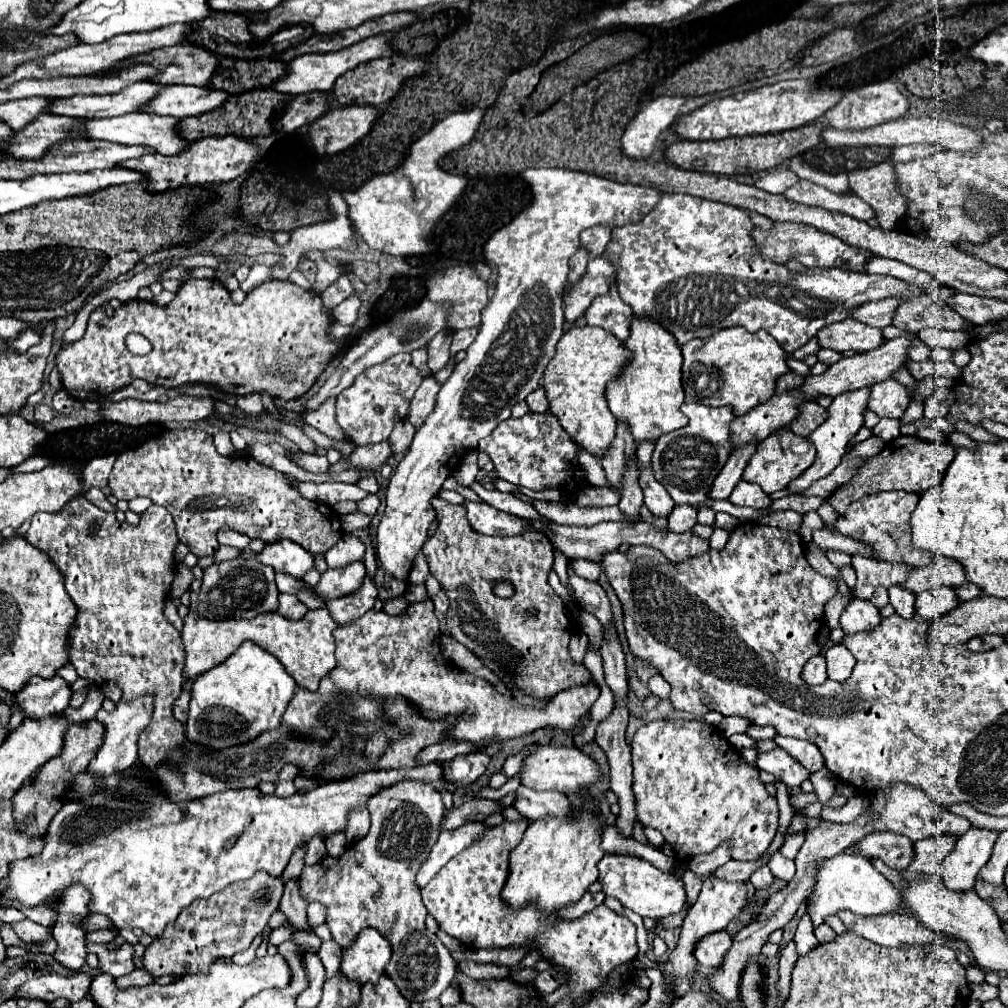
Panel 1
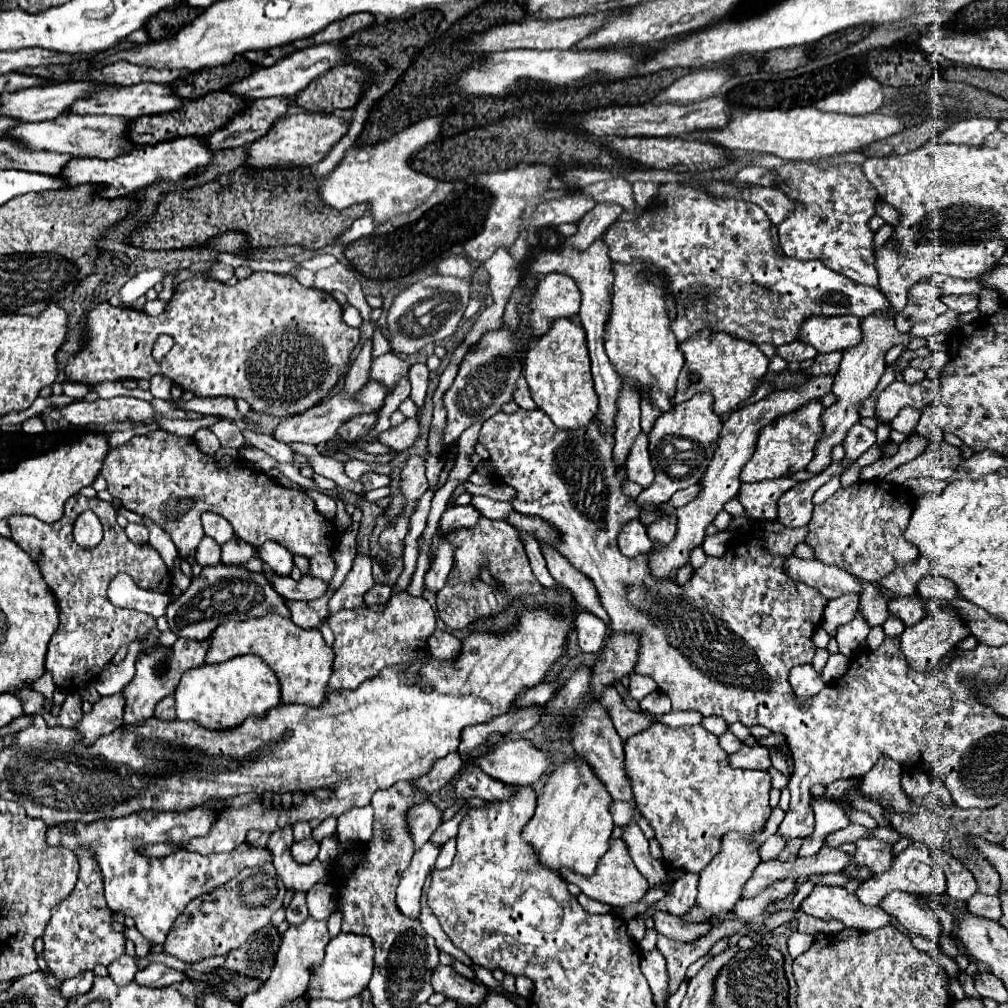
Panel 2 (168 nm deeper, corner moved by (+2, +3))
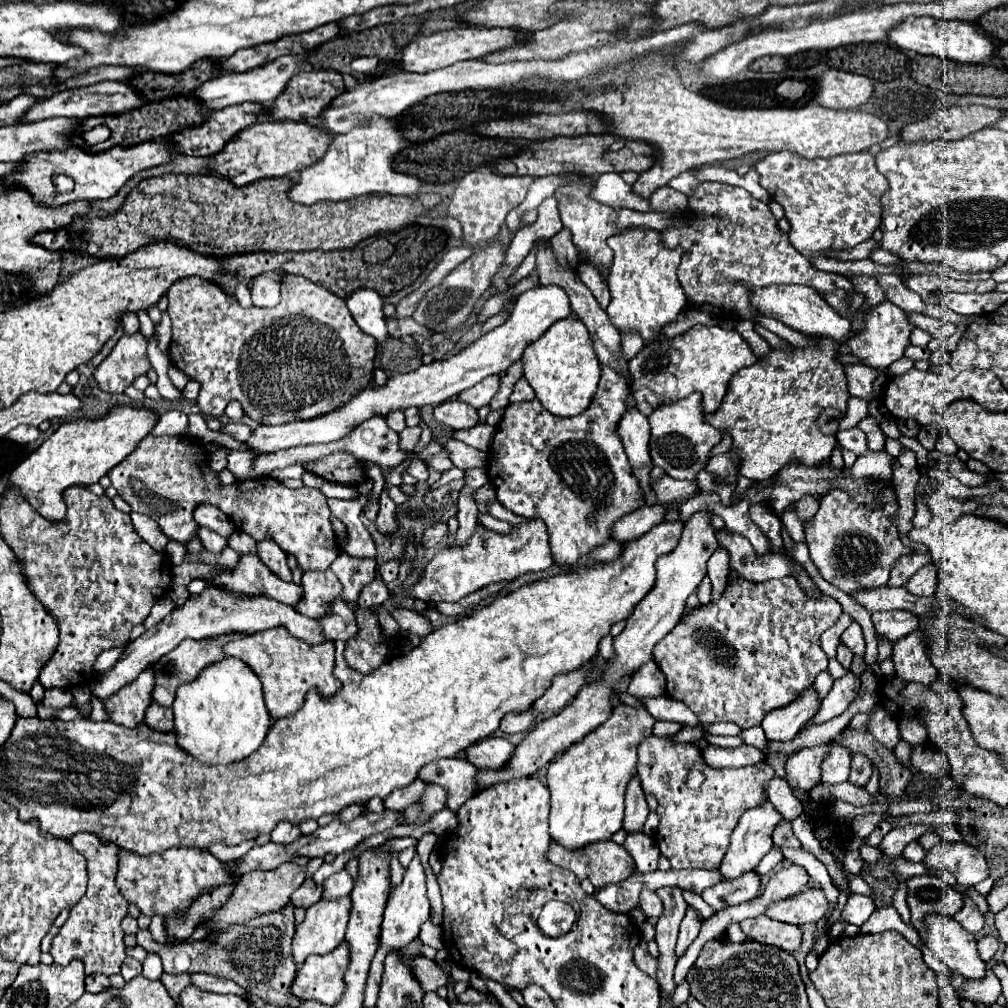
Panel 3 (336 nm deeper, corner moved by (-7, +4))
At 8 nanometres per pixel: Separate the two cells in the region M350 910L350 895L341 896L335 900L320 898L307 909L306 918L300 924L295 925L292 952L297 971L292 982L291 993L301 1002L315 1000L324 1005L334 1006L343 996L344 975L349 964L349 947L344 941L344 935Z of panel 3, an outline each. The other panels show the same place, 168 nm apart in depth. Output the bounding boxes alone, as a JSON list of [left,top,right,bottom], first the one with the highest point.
[[292,895,350,967],[291,941,349,1006]]

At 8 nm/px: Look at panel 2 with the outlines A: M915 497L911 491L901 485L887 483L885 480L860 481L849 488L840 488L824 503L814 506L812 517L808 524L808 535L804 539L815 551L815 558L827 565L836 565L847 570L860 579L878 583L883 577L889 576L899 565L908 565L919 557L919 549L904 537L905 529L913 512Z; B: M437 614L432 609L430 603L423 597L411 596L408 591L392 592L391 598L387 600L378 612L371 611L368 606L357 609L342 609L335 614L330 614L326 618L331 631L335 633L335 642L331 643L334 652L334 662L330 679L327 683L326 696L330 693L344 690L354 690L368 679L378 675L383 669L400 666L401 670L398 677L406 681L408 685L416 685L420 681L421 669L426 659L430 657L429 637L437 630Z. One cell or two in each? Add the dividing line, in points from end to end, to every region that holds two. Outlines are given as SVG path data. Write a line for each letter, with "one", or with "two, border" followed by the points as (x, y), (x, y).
A: one
B: one

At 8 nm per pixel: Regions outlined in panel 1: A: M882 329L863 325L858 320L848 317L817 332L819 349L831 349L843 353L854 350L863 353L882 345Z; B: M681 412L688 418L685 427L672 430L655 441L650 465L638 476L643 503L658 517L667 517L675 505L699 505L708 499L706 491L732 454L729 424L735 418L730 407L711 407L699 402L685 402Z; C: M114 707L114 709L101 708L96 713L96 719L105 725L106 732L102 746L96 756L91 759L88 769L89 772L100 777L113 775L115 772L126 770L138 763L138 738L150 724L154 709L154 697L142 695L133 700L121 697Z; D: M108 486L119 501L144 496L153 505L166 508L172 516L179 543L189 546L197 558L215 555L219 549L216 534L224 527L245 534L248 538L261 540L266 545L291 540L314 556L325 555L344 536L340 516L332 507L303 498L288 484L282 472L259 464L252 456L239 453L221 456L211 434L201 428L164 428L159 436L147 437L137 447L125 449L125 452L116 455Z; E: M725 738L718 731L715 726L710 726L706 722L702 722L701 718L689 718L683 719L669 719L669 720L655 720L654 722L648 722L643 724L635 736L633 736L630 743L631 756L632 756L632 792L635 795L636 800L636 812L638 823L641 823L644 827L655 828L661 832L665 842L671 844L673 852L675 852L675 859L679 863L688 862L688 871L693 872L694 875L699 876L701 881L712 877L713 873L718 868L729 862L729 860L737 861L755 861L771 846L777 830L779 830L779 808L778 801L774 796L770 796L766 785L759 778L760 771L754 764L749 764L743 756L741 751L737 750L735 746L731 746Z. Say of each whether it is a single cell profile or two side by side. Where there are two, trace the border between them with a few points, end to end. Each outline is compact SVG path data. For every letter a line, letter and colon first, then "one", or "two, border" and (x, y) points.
A: one
B: two, border (651, 464), (654, 477), (664, 487), (674, 505)
C: one
D: one
E: two, border (732, 858), (729, 855), (728, 845), (723, 842), (713, 851), (693, 855), (687, 861)

